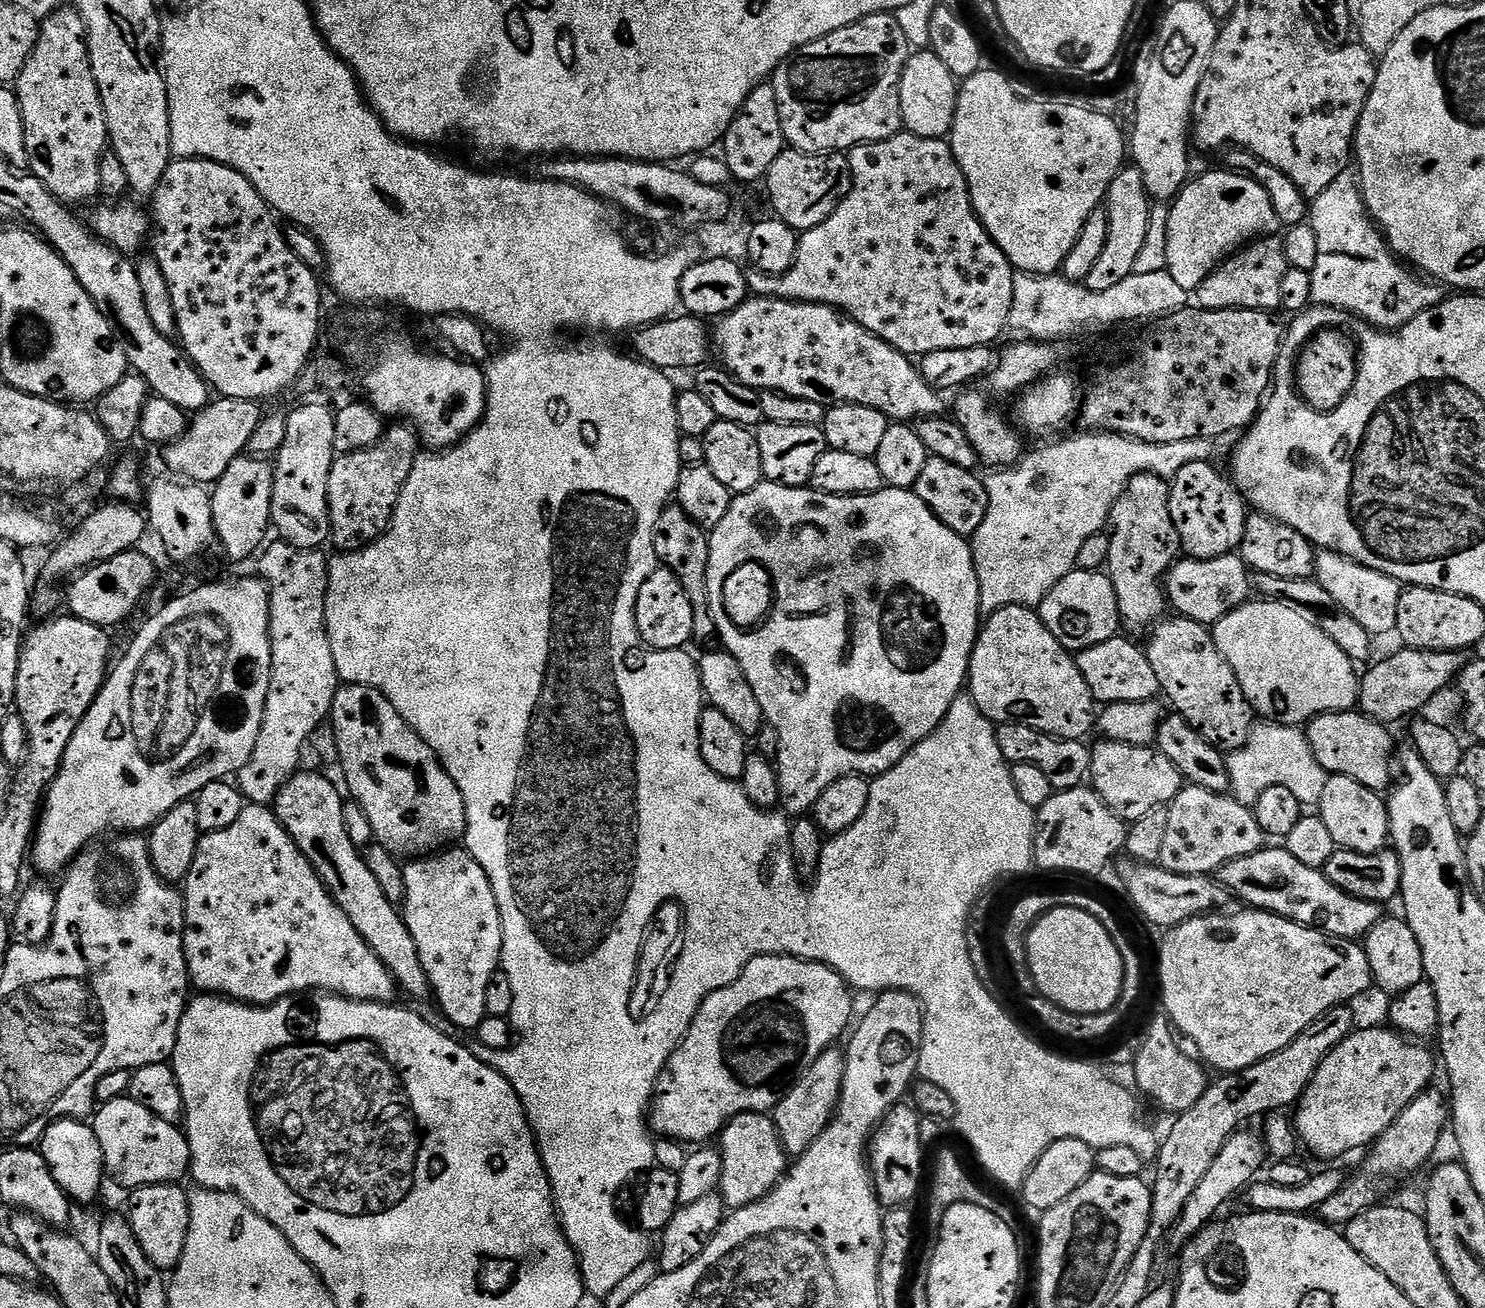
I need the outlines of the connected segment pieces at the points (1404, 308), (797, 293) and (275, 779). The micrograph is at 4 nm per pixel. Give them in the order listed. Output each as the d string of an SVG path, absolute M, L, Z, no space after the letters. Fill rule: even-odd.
M1351 171L1343 172L1330 187L1322 190L1322 194L1311 201L1310 223L1314 234L1318 234L1318 262L1311 272L1313 305L1351 312L1353 317L1360 319L1361 316L1365 325L1374 328L1399 330L1418 318L1418 314L1438 306L1446 298L1445 289L1439 283L1417 274L1388 247L1383 232L1364 205L1359 179Z
M901 130L895 136L873 144L859 144L847 153L847 158L848 166L852 169L852 188L848 191L846 199L838 206L838 210L834 210L834 214L830 214L830 218L826 218L826 222L822 222L822 226L814 226L799 237L794 266L790 266L790 270L775 276L749 267L749 293L775 296L777 300L796 300L800 304L830 306L858 322L858 326L870 330L870 334L882 338L882 342L894 346L894 350L903 352L909 358L919 358L934 350L962 350L974 346L995 345L995 340L1008 328L1010 306L1014 302L1014 269L1003 250L990 238L983 222L980 221L980 216L974 210L968 183L954 158L951 143L947 139L922 138L907 130Z
M279 538L273 540L258 556L260 560L258 576L268 585L270 602L272 643L270 690L266 694L266 706L262 714L262 730L258 730L258 742L246 766L238 773L238 787L244 793L245 801L265 806L271 805L284 783L296 775L301 767L300 755L303 754L304 748L306 752L306 745L311 741L314 730L318 730L318 726L331 717L336 691L342 686L340 675L334 666L334 650L330 650L330 638L326 626L329 557L323 556L325 553L319 548L299 548L289 544L287 540Z

